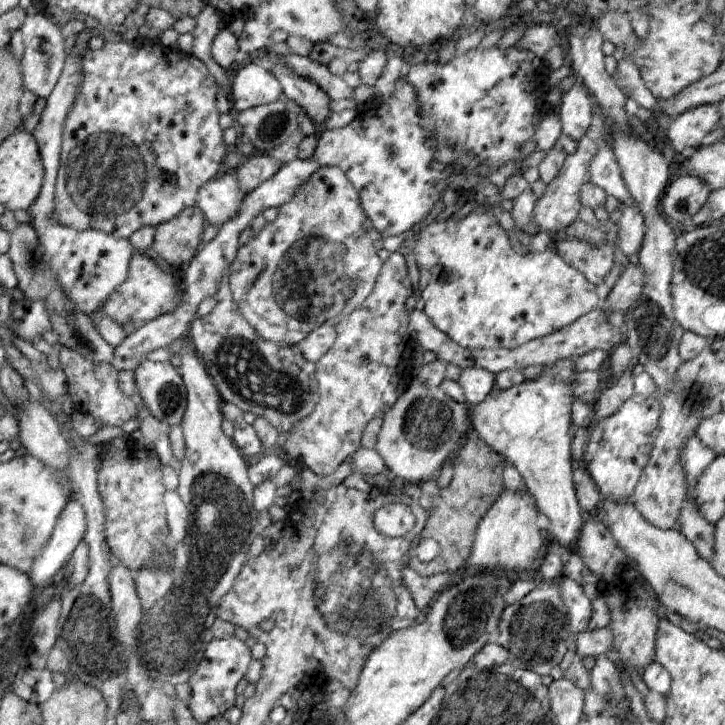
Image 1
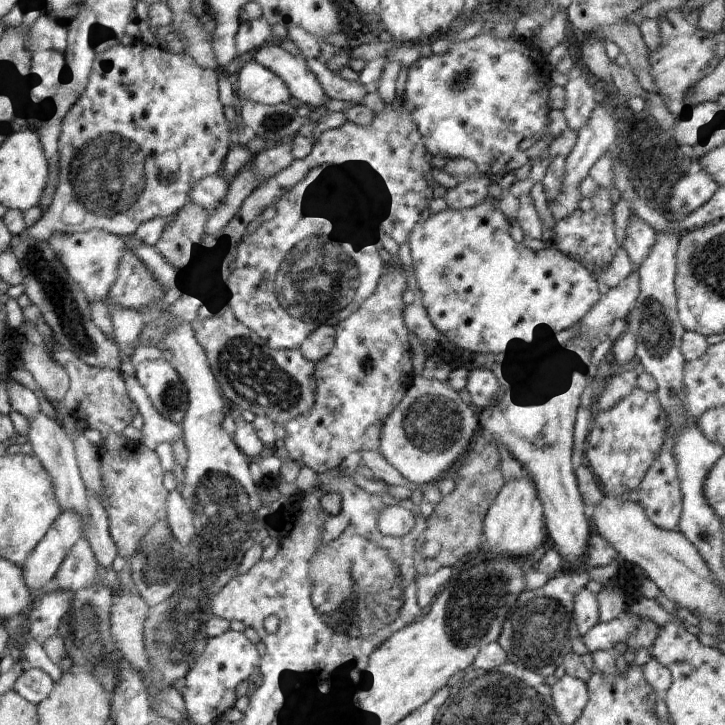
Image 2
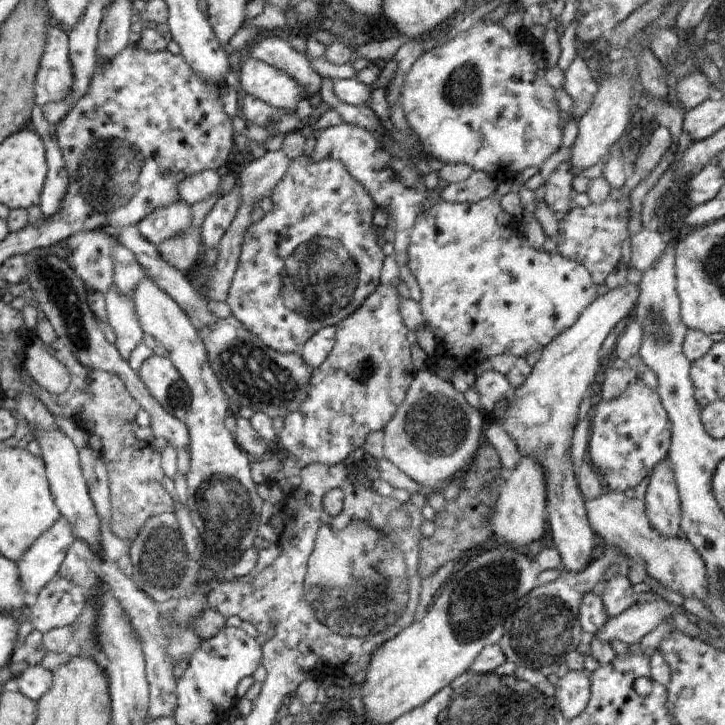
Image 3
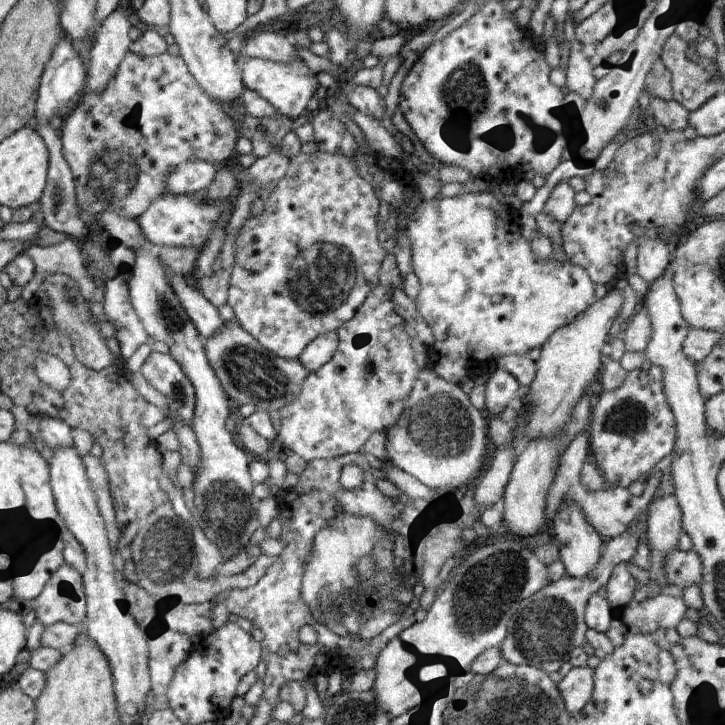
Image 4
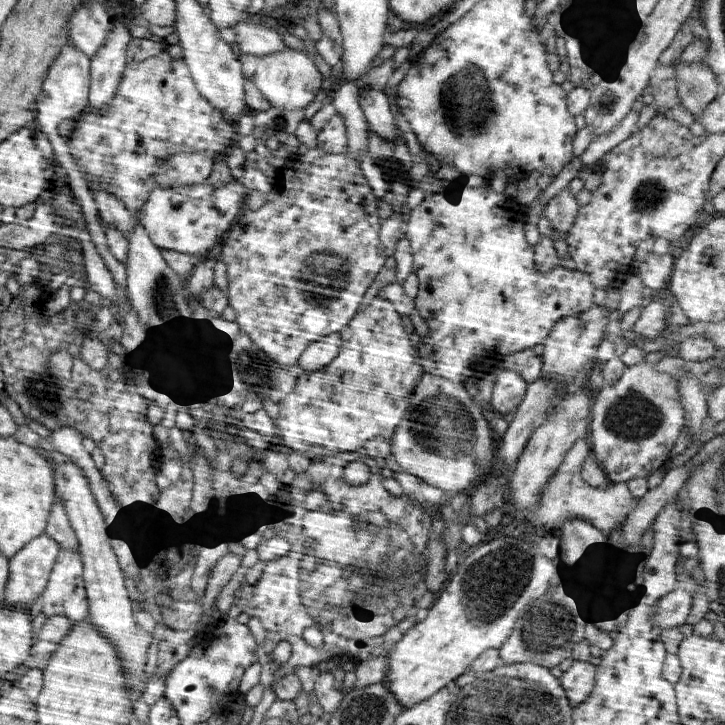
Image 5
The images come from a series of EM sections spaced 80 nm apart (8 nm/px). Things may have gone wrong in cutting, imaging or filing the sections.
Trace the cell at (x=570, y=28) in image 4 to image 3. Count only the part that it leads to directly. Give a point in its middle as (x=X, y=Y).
(x=579, y=84)

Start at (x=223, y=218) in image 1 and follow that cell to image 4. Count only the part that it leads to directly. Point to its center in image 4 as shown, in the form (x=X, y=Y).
(x=192, y=178)

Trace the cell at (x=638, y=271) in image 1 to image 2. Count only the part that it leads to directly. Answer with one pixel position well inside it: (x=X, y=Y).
(x=535, y=421)

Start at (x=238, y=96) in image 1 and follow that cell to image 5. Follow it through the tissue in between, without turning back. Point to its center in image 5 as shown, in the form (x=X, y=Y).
(x=290, y=80)

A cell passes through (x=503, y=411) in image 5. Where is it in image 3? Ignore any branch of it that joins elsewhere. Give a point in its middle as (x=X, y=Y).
(x=492, y=386)

